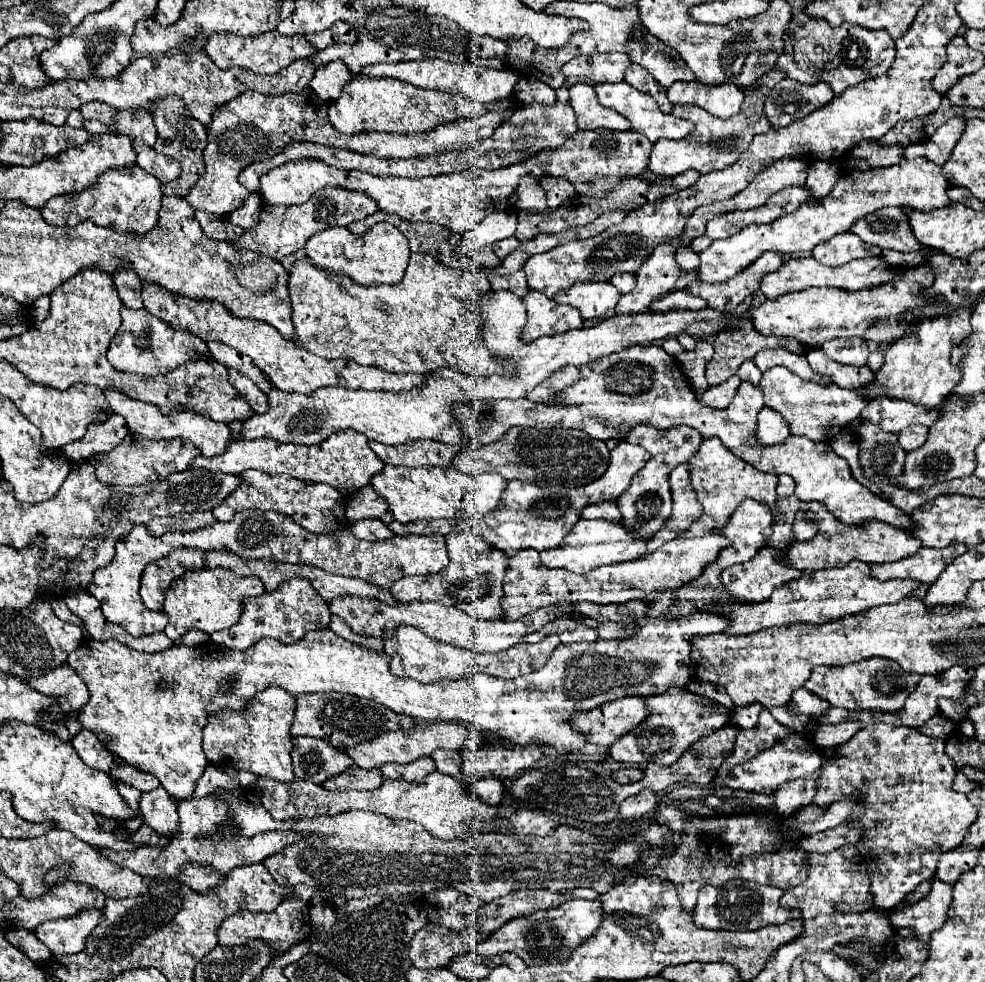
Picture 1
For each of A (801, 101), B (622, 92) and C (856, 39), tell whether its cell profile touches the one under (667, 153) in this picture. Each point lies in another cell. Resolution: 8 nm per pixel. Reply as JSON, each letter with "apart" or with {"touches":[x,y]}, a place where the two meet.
{"A":{"touches":[765,100]},"B":{"touches":[682,137]},"C":{"touches":[783,69]}}

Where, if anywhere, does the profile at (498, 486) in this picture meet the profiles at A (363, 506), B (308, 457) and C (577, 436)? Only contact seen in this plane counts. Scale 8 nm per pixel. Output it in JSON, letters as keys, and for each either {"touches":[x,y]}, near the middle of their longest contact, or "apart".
{"A":{"touches":[384,498]},"B":{"touches":[375,474]},"C":{"touches":[480,473]}}

